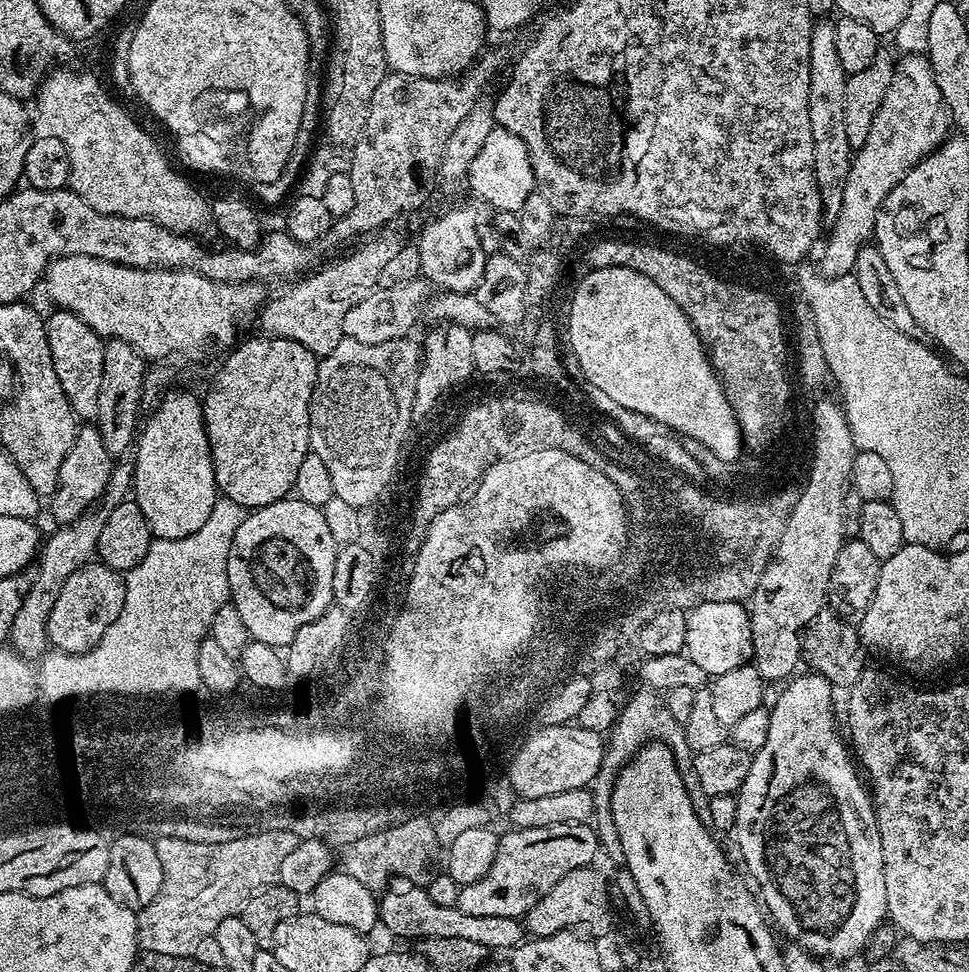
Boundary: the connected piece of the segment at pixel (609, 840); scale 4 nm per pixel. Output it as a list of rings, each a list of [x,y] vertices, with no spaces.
[[[640,686],[639,689],[623,703],[619,709],[618,717],[610,727],[607,736],[602,766],[592,786],[592,793],[595,798],[594,827],[597,840],[600,843],[601,851],[614,862],[613,865],[623,865],[625,854],[622,851],[621,839],[618,838],[618,830],[614,824],[612,810],[612,792],[616,784],[617,776],[624,765],[640,751],[647,743],[662,742],[670,734],[668,745],[676,755],[676,765],[680,772],[689,773],[695,765],[695,755],[686,742],[684,726],[677,722],[673,715],[668,712],[665,695],[653,688]]]

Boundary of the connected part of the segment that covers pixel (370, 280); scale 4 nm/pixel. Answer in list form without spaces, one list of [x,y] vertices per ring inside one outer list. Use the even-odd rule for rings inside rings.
[[[379,236],[372,238],[377,240],[369,239],[364,242],[369,244],[362,245],[345,260],[340,260],[329,268],[321,267],[316,273],[307,275],[295,283],[298,285],[289,292],[284,292],[281,296],[273,295],[265,303],[258,317],[259,331],[298,342],[306,346],[306,350],[313,352],[317,358],[329,356],[334,346],[338,346],[338,342],[345,339],[346,313],[353,306],[358,306],[362,298],[376,291],[386,262],[390,262],[390,258],[394,258],[394,254],[398,254],[402,247],[402,240],[396,236]]]

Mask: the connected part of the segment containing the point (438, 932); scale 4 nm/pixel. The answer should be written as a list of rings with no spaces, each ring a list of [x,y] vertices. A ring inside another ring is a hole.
[[[404,886],[401,892],[388,890],[379,897],[381,925],[385,924],[396,936],[404,940],[429,940],[430,938],[467,938],[469,942],[478,942],[486,950],[505,948],[511,950],[526,939],[526,929],[517,918],[477,918],[475,914],[462,914],[462,910],[450,906],[438,906],[430,898],[427,887]]]

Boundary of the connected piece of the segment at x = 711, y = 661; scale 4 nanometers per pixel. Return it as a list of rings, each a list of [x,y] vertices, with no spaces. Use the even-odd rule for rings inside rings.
[[[734,601],[697,604],[686,612],[684,652],[709,678],[730,674],[752,659],[750,622],[743,603]]]

